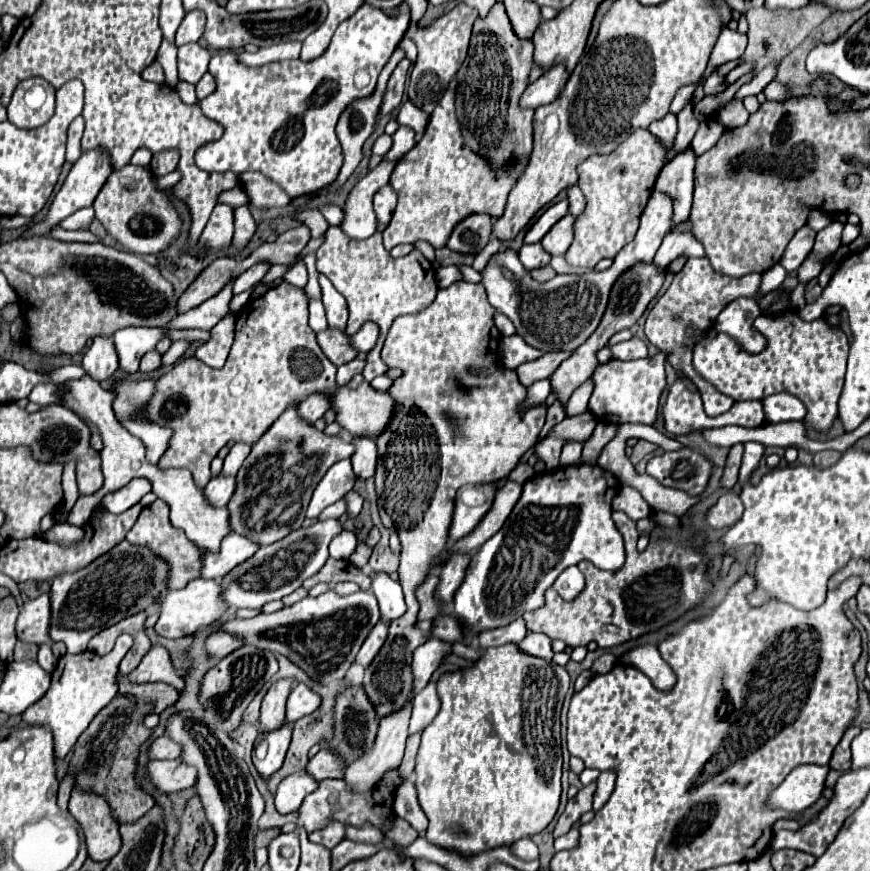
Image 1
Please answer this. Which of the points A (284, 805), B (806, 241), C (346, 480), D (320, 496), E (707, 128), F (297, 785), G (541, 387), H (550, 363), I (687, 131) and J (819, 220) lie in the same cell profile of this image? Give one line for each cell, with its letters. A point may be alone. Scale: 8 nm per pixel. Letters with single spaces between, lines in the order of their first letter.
A F
B
C D
E
G
H
I
J

